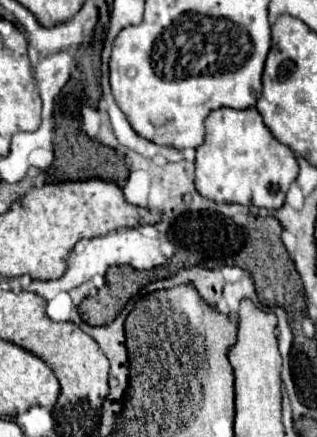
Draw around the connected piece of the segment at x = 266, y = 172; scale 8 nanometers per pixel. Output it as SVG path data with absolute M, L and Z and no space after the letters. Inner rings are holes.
M218 108L206 118L206 140L196 148L196 188L214 202L238 202L280 208L290 184L298 178L294 152L280 144L256 108Z

